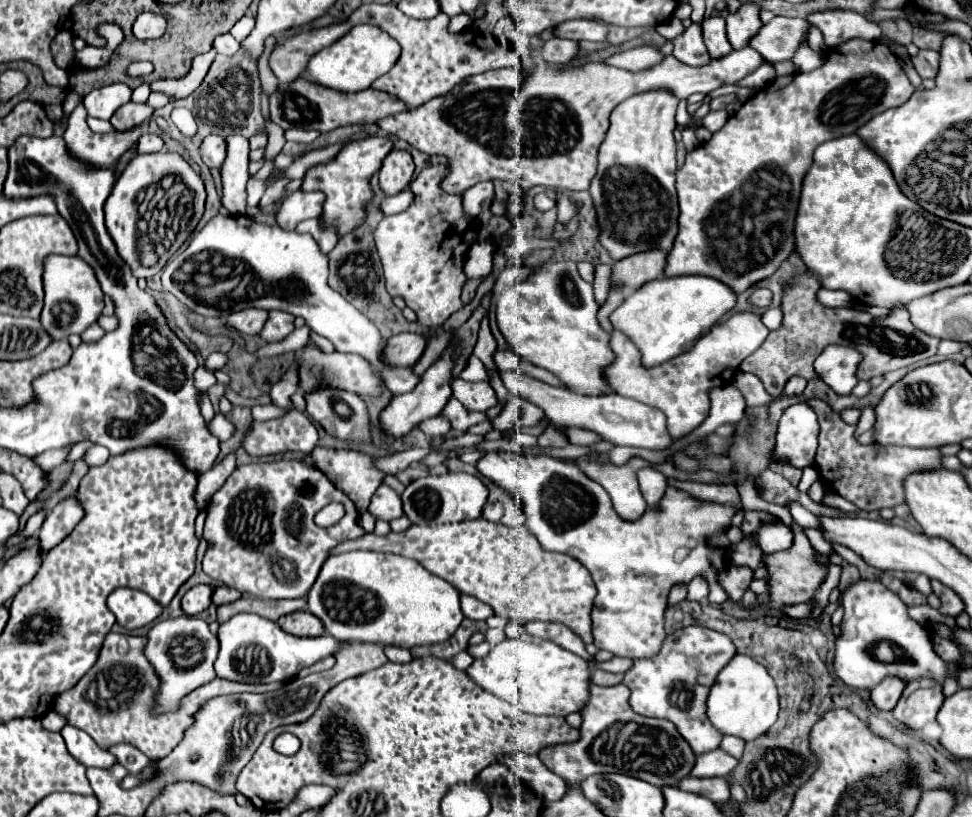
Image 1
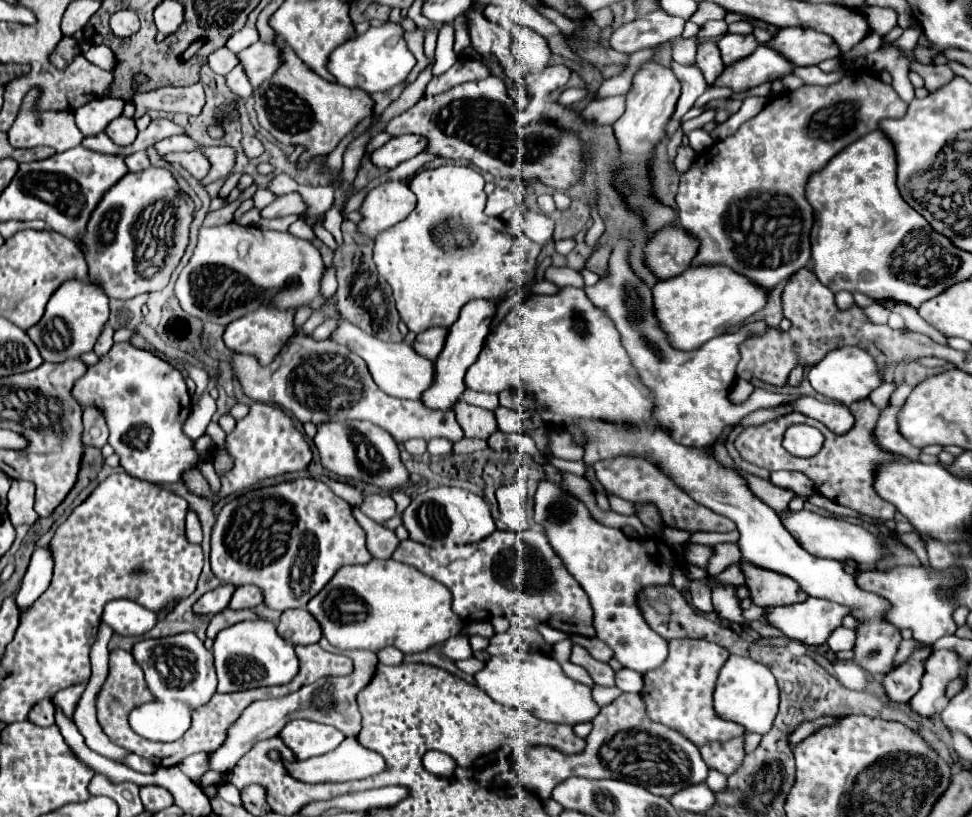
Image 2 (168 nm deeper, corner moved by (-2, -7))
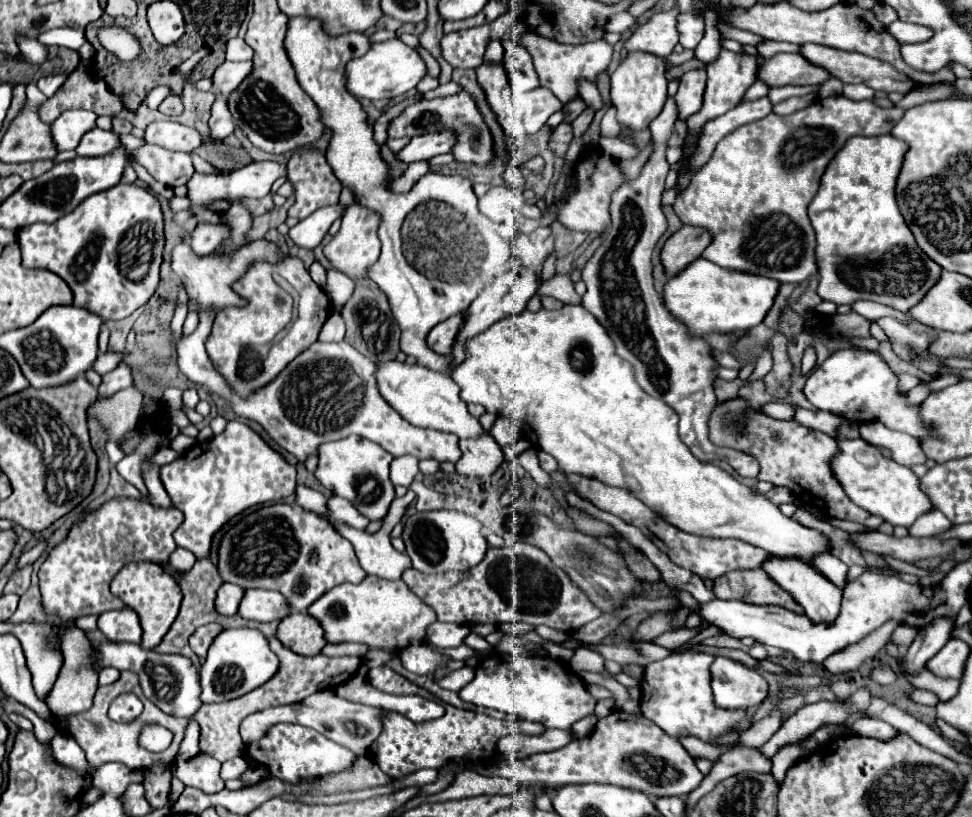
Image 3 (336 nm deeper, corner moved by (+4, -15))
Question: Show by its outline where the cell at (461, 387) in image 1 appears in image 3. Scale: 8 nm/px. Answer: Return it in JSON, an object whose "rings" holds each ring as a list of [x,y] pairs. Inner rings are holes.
{"rings":[[[484,432],[476,440],[460,440],[462,458],[456,462],[456,472],[464,476],[488,476],[502,464],[504,454],[498,442]]]}

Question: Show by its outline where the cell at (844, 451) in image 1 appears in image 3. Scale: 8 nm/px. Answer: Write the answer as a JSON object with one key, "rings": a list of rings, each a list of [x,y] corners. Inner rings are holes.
{"rings":[[[742,398],[718,404],[710,416],[708,426],[710,426],[710,440],[714,444],[728,446],[756,458],[760,464],[758,478],[768,480],[776,486],[790,488],[796,500],[802,502],[804,506],[826,512],[838,520],[864,524],[874,530],[884,522],[880,520],[880,516],[874,516],[864,508],[852,504],[844,488],[838,484],[836,476],[832,476],[830,462],[838,452],[838,442],[828,434],[806,428],[798,422],[784,422],[756,410],[752,412],[750,404]]]}

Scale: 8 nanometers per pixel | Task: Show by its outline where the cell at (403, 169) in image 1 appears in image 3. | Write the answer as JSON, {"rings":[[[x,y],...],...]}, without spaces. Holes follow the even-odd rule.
{"rings":[[[350,204],[342,216],[342,226],[338,234],[324,248],[326,258],[332,262],[336,270],[348,274],[350,278],[366,276],[368,266],[372,266],[380,254],[380,238],[376,236],[378,228],[380,228],[380,218],[376,216],[376,212],[372,212],[370,208],[364,208],[362,204]]]}

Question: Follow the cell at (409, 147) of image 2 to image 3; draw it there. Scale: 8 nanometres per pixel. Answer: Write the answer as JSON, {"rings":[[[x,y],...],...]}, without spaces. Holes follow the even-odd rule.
{"rings":[[[436,132],[436,134],[416,136],[396,156],[404,164],[412,164],[412,162],[420,162],[420,160],[430,160],[432,156],[450,152],[454,142],[456,140],[454,140],[452,132]]]}

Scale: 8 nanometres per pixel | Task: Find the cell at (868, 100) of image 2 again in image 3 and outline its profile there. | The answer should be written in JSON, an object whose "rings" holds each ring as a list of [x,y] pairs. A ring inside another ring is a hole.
{"rings":[[[830,96],[816,100],[808,108],[796,110],[794,114],[788,116],[772,112],[766,118],[744,124],[726,138],[722,138],[710,162],[692,176],[690,184],[684,190],[680,190],[672,208],[682,224],[704,228],[712,234],[712,242],[704,250],[702,258],[722,268],[766,276],[778,280],[780,284],[804,282],[818,270],[814,258],[816,238],[806,208],[820,188],[820,178],[828,162],[836,156],[844,142],[848,142],[848,138],[856,134],[860,136],[888,134],[902,118],[902,114],[904,110],[900,108],[886,110],[874,104],[872,100],[854,102],[846,96]]]}

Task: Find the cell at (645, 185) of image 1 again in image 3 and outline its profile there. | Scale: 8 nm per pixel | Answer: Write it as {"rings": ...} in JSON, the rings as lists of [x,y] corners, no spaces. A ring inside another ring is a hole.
{"rings":[[[630,52],[624,62],[620,62],[618,70],[612,74],[612,104],[618,108],[618,124],[624,130],[646,130],[650,122],[662,112],[666,102],[666,86],[668,80],[664,76],[666,62],[654,54],[646,52]]]}

